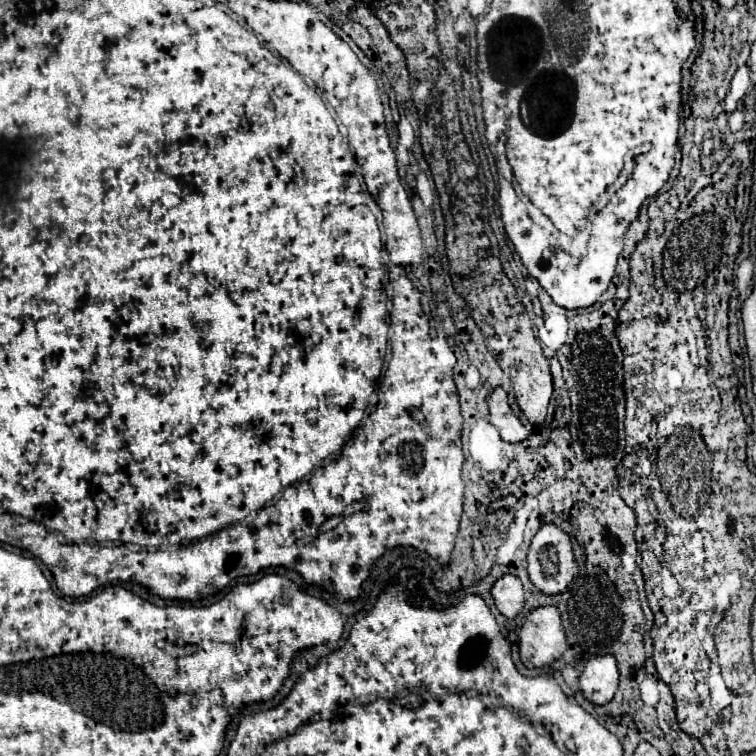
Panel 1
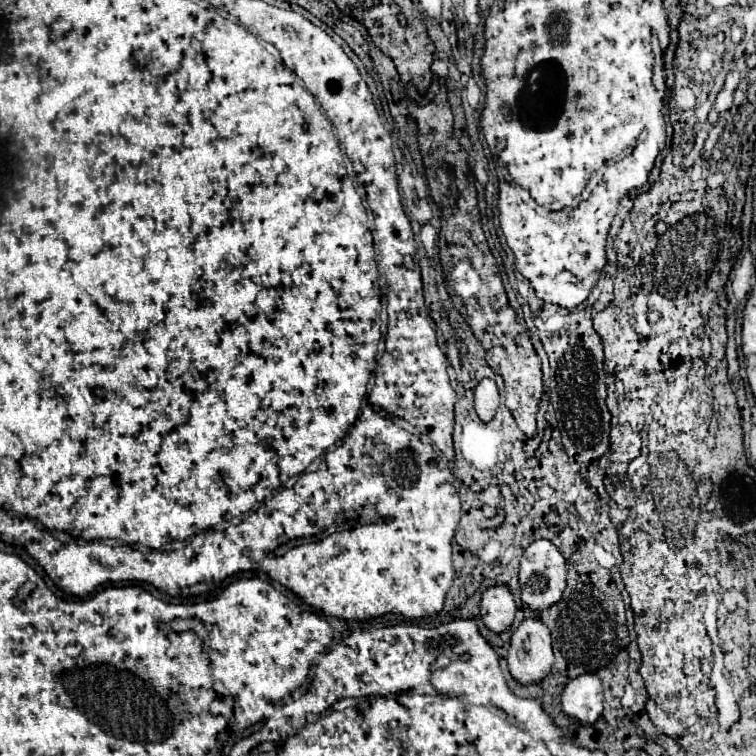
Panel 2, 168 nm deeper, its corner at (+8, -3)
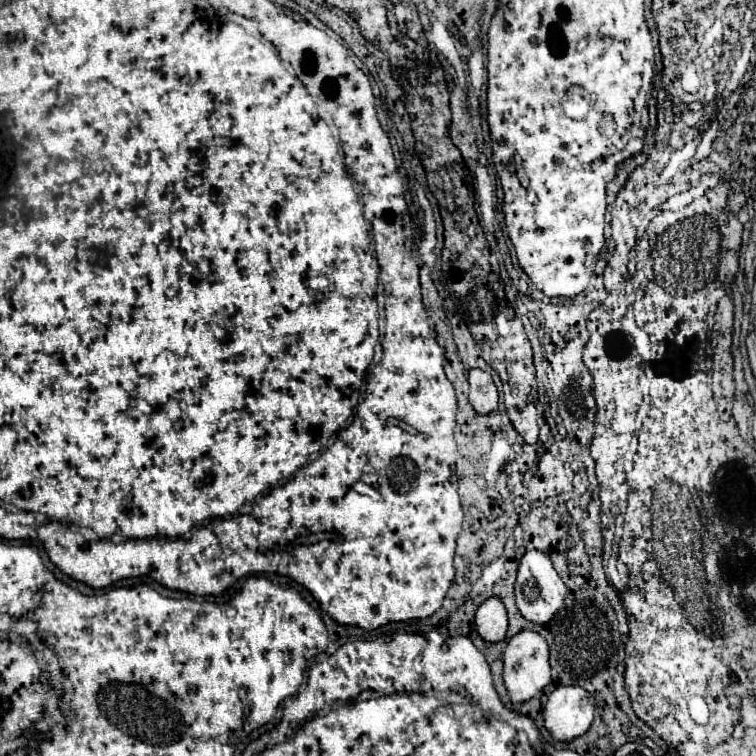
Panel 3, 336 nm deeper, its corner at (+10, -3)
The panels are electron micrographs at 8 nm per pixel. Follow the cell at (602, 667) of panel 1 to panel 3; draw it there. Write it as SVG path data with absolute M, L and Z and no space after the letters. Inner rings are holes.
M557 687L543 705L543 725L557 741L581 737L595 713L593 697L583 687Z

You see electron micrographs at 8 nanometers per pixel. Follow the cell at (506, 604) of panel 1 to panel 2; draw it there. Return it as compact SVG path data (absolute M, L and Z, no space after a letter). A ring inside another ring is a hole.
M493 585L483 593L481 619L487 629L501 633L511 627L515 617L515 601L507 585Z

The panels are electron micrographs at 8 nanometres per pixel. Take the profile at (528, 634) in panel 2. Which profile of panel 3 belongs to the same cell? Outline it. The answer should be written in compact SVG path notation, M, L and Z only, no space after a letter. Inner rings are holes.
M521 631L507 643L507 649L503 655L503 683L513 703L525 703L533 699L551 683L549 649L547 649L547 641L539 633Z

